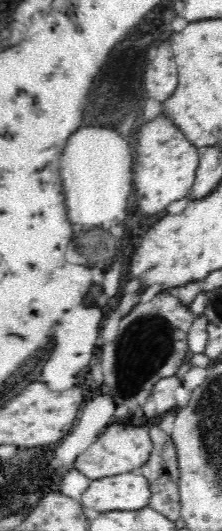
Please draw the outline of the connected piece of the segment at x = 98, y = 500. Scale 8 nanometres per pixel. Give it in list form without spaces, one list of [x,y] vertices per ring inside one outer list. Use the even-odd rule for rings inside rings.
[[[131,472],[93,481],[81,495],[83,507],[105,511],[138,511],[148,505],[151,498],[149,482]]]

